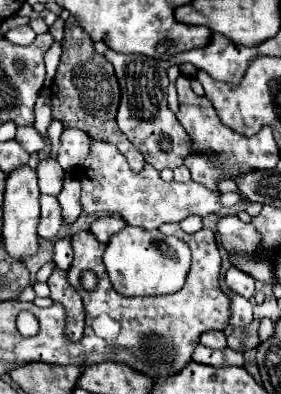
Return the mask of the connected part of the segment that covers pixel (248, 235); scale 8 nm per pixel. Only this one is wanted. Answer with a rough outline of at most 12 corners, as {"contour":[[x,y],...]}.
{"contour":[[223,216],[217,232],[225,250],[253,252],[259,232],[239,216]]}

